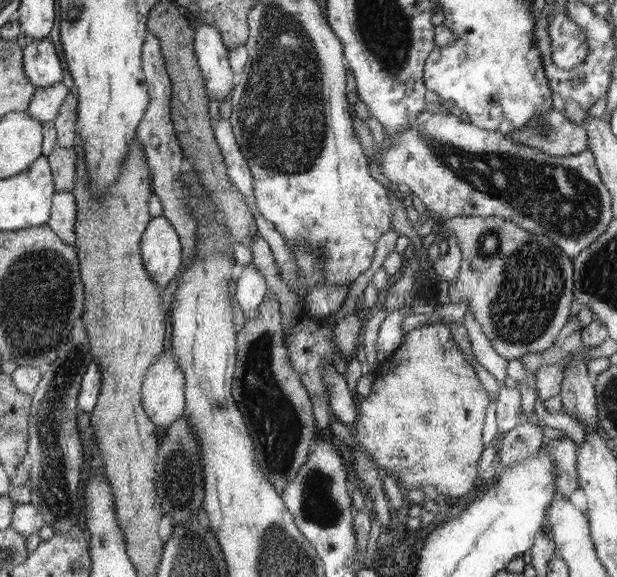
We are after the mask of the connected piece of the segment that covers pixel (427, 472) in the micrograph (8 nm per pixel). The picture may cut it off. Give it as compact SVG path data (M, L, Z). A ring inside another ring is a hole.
M431 322L420 326L403 336L402 344L391 354L382 360L374 371L371 391L366 397L359 398L361 407L356 419L356 438L362 444L363 450L378 465L380 470L395 478L402 489L419 488L419 486L430 486L436 488L439 494L450 496L455 500L465 498L466 494L474 488L476 478L479 474L479 460L484 450L482 442L482 424L486 418L486 406L490 404L490 395L480 386L474 368L464 360L464 354L458 350L458 344L452 340L452 332L444 322Z

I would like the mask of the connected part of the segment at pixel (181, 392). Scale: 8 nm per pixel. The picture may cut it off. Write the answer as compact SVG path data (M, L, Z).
M171 350L147 371L142 388L142 403L147 415L164 430L186 413L186 377Z

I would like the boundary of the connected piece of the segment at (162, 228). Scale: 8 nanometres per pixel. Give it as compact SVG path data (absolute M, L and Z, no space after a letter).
M164 215L152 217L151 219L152 228L148 228L148 236L144 236L143 260L148 260L148 273L150 273L151 279L164 290L171 284L171 280L177 278L177 274L181 270L183 264L183 243L175 225Z

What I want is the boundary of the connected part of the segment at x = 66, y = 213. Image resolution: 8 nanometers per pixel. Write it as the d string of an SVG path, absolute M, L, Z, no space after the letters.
M58 190L52 198L51 213L47 225L65 242L75 246L77 241L75 233L76 219L77 204L73 193Z

